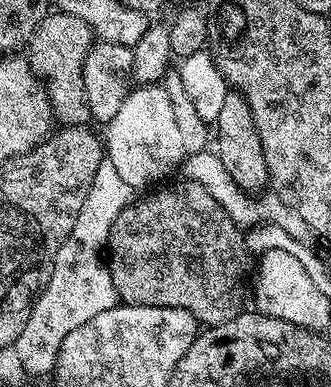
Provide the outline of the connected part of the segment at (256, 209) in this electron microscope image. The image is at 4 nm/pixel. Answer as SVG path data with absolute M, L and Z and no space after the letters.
M206 149L203 152L188 154L182 161L181 173L186 180L198 182L201 186L206 187L211 197L228 211L229 217L242 229L250 229L259 224L275 225L283 227L289 237L295 241L303 238L304 235L306 236L310 232L307 225L303 223L303 219L291 211L279 199L277 193L265 191L258 197L254 197L242 192L231 175L227 174L223 161L219 159L216 152Z

